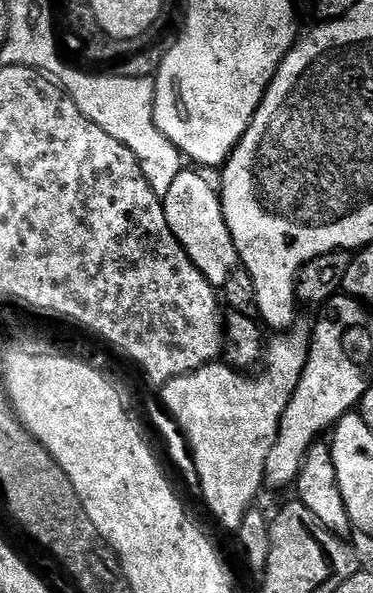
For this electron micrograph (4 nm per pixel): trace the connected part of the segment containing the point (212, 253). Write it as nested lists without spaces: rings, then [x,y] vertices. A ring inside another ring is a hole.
[[[183,169],[172,181],[168,193],[162,197],[165,221],[173,236],[198,269],[205,273],[213,284],[219,284],[230,270],[239,264],[238,251],[232,241],[231,231],[224,221],[222,200],[217,188],[197,170]]]

